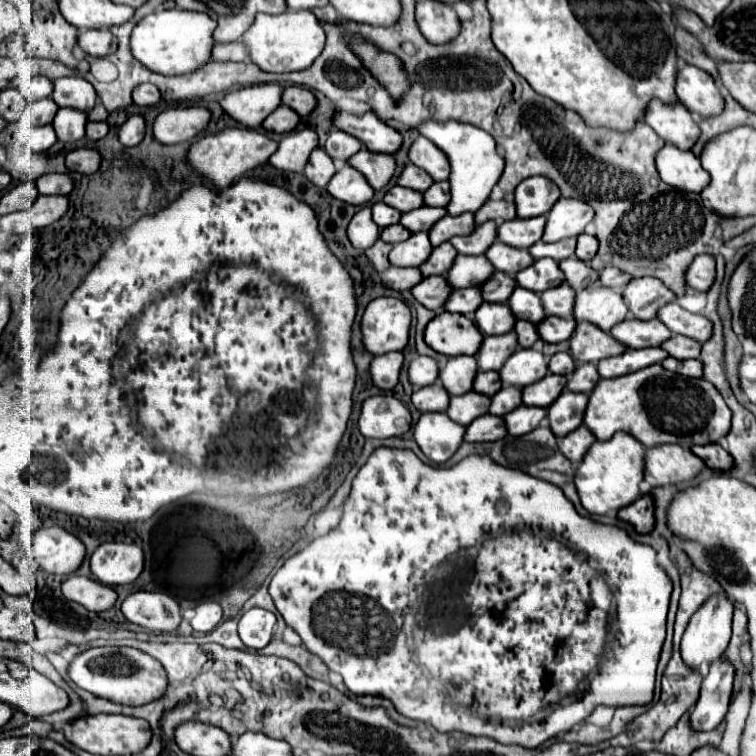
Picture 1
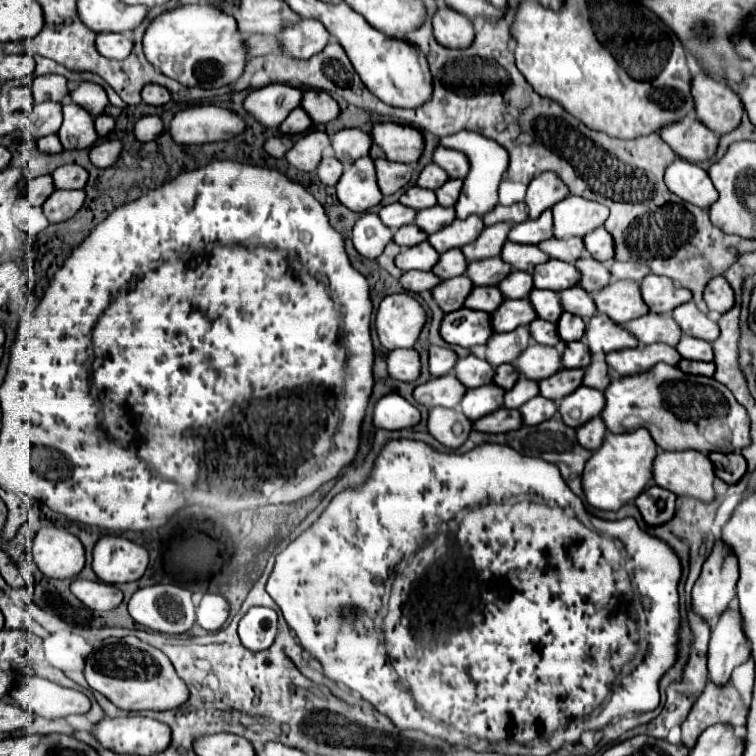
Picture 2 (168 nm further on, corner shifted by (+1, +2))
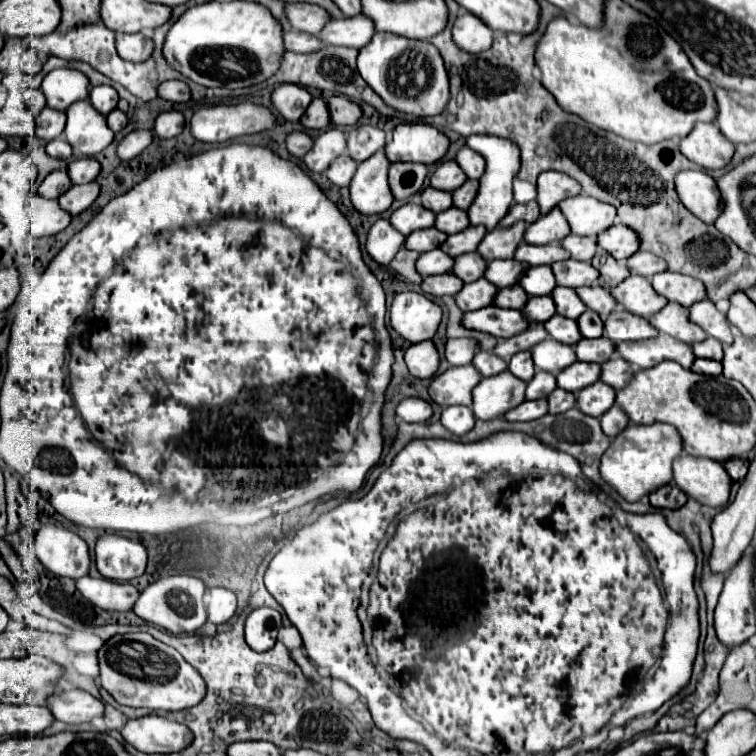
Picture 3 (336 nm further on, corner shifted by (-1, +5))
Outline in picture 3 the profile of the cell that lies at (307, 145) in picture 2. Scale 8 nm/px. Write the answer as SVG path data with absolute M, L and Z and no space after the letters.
M328 127L314 139L312 149L302 157L302 161L310 171L322 173L324 169L328 169L332 159L336 159L344 151L346 151L346 133L336 127Z

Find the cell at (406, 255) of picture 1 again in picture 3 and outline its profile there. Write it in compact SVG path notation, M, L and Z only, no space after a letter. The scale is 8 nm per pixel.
M432 249L426 253L420 253L418 261L416 261L416 271L420 275L436 275L436 273L450 273L454 265L454 259L448 257L444 251L440 249Z

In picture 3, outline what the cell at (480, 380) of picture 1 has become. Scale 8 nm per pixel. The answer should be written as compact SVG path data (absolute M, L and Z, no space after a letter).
M530 351L516 353L516 355L510 359L510 363L508 363L508 371L510 371L514 377L522 379L522 381L530 381L532 375L534 375L534 365L532 365L530 357L532 357Z

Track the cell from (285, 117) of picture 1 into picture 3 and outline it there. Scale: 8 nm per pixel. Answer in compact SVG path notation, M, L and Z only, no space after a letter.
M316 97L310 107L306 109L306 113L302 115L300 123L306 127L306 129L326 129L330 125L328 121L328 107L324 105L324 99Z

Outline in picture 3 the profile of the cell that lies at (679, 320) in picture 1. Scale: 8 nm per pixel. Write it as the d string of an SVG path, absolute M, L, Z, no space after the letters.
M702 299L690 307L690 321L702 327L710 337L726 345L730 345L734 339L730 333L730 327L726 325L726 315L720 313L708 299Z

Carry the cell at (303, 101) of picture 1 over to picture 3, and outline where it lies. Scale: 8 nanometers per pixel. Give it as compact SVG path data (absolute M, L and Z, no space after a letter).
M344 95L326 97L326 105L328 105L328 111L330 111L332 125L356 125L356 121L362 115L360 107Z

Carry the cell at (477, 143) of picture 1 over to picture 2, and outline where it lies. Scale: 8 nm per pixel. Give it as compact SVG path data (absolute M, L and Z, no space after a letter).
M462 130L454 136L442 138L442 146L460 150L470 160L470 174L464 178L464 188L460 192L460 200L454 206L458 218L464 220L466 216L472 216L472 214L484 216L488 210L492 210L498 204L498 186L500 186L500 180L508 168L508 152L498 142L484 138L478 132L470 132L470 130Z

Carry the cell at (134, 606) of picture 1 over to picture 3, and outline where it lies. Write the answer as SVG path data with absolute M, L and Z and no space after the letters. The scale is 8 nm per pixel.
M190 575L162 577L140 593L140 597L134 605L134 613L140 619L144 619L152 625L158 625L170 633L194 633L206 623L202 595L204 595L204 583L198 577L190 577Z

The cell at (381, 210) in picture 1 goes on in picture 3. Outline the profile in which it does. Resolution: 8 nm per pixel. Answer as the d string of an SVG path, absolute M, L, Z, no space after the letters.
M406 203L402 207L398 207L392 217L390 223L402 233L408 235L416 229L424 229L424 227L432 227L434 225L434 213L424 209L422 205L414 205L414 203Z

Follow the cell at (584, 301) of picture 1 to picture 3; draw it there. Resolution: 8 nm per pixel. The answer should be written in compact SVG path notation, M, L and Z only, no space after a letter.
M640 275L626 277L620 285L610 289L610 293L616 299L616 303L620 303L628 313L634 313L644 319L648 319L652 313L656 313L668 303L664 301L664 297L658 297L650 281Z

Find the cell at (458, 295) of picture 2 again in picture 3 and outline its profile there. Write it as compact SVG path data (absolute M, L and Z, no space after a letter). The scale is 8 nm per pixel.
M480 277L472 283L464 283L464 287L454 295L454 301L462 311L476 311L490 305L494 293L496 287L484 277Z

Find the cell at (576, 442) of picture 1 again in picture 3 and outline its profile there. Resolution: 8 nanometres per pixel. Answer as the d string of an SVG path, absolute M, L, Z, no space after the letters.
M614 405L600 417L600 427L608 437L616 437L626 425L628 425L628 417L624 417L620 409L616 409Z

